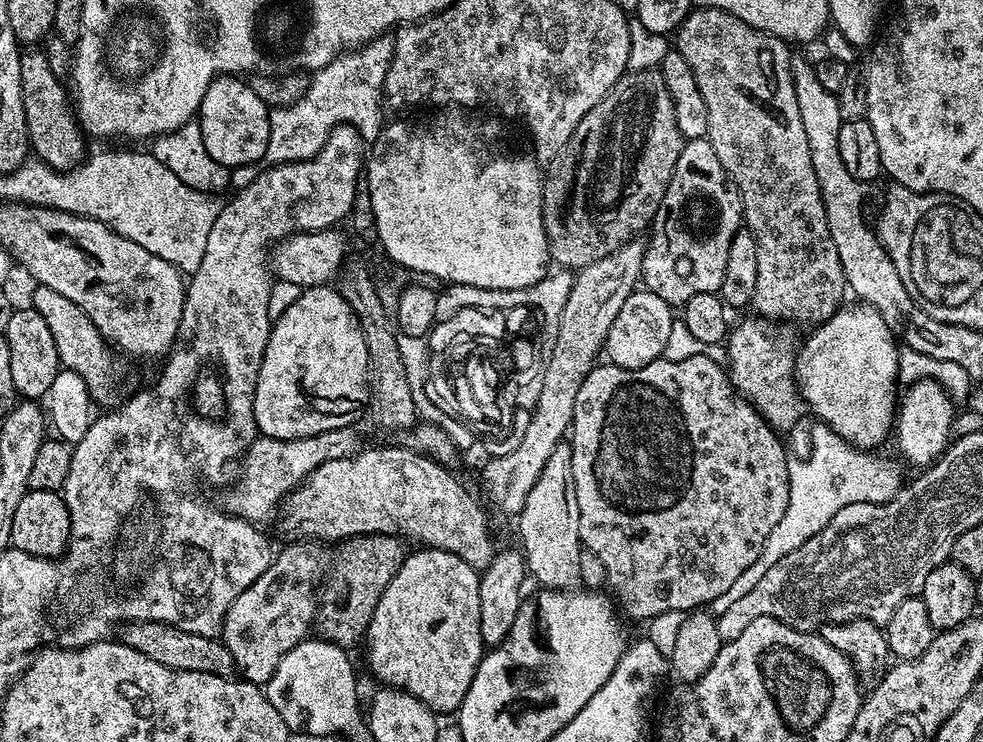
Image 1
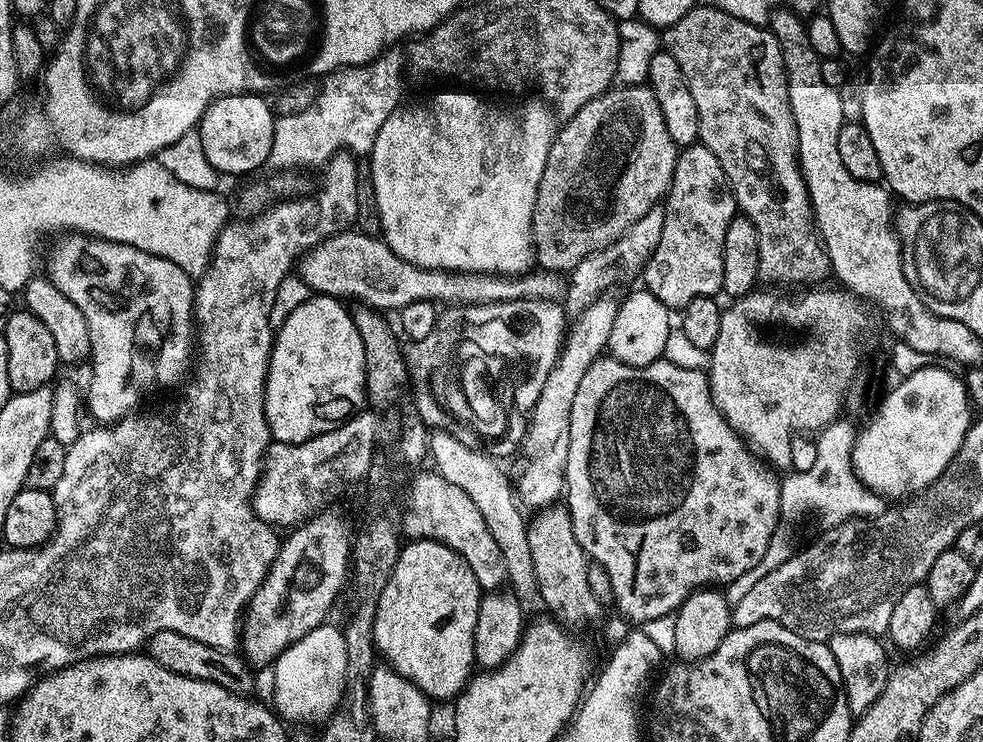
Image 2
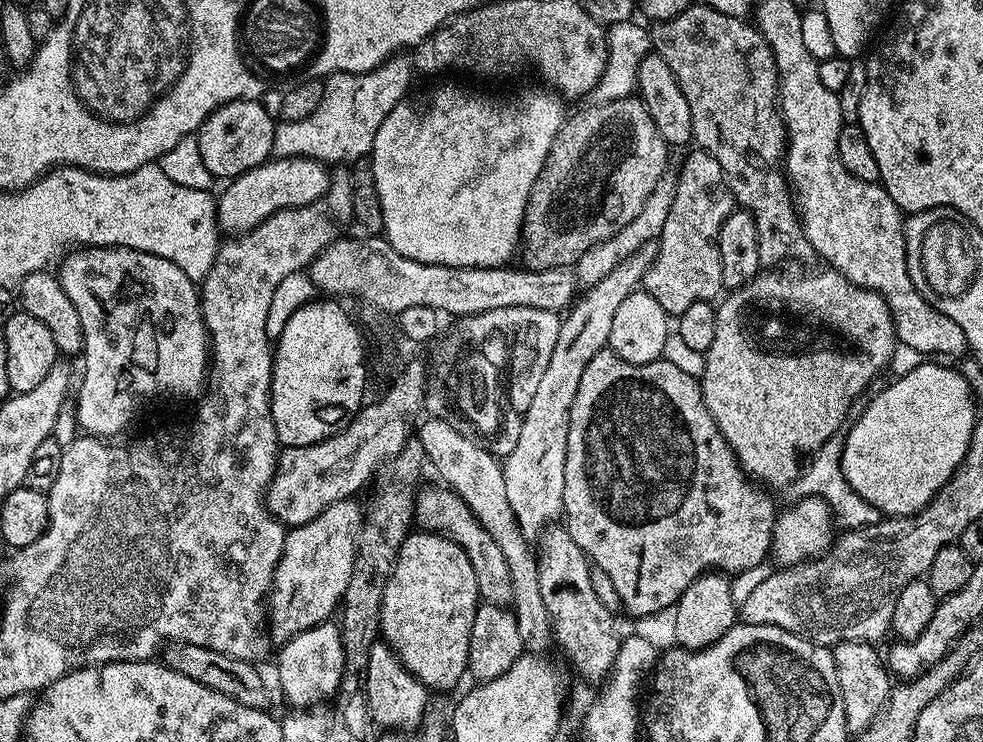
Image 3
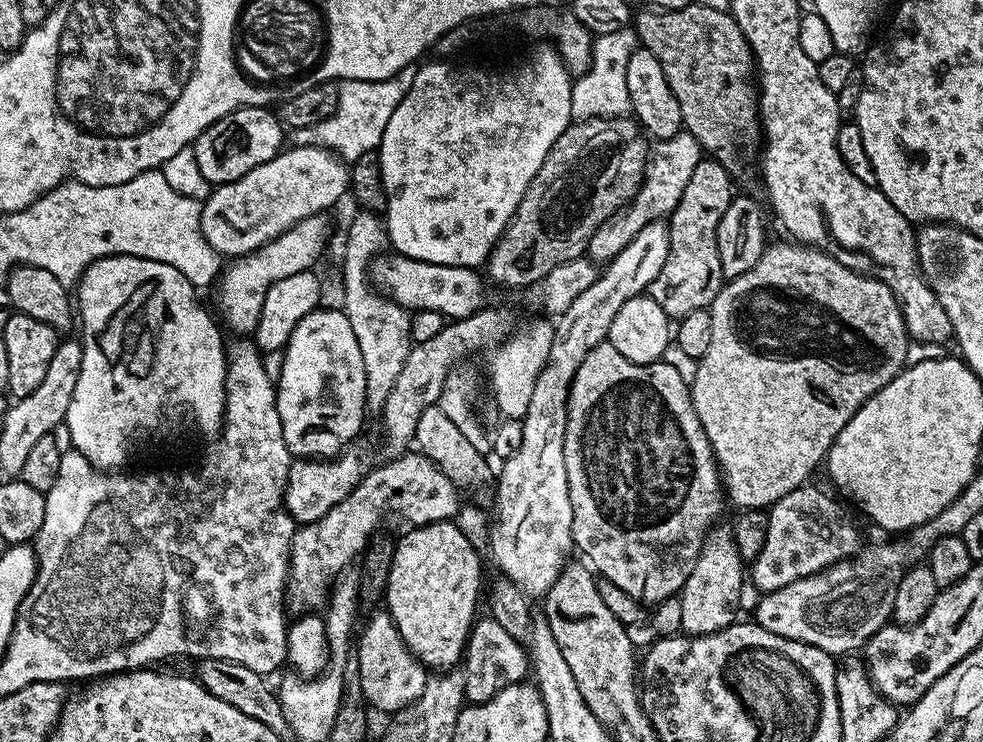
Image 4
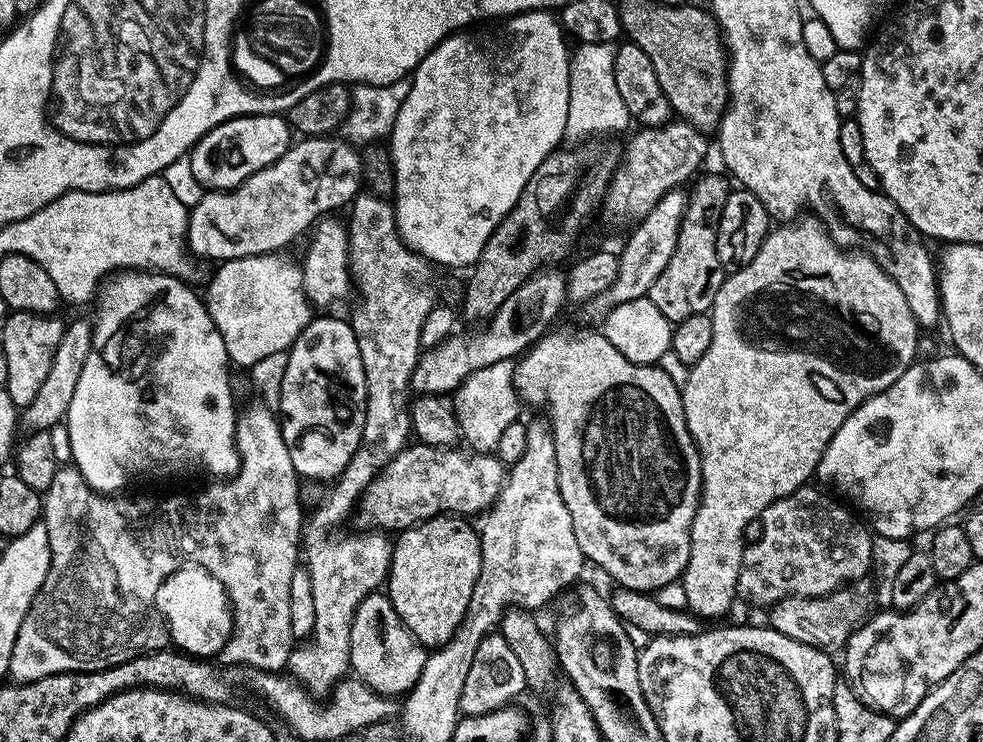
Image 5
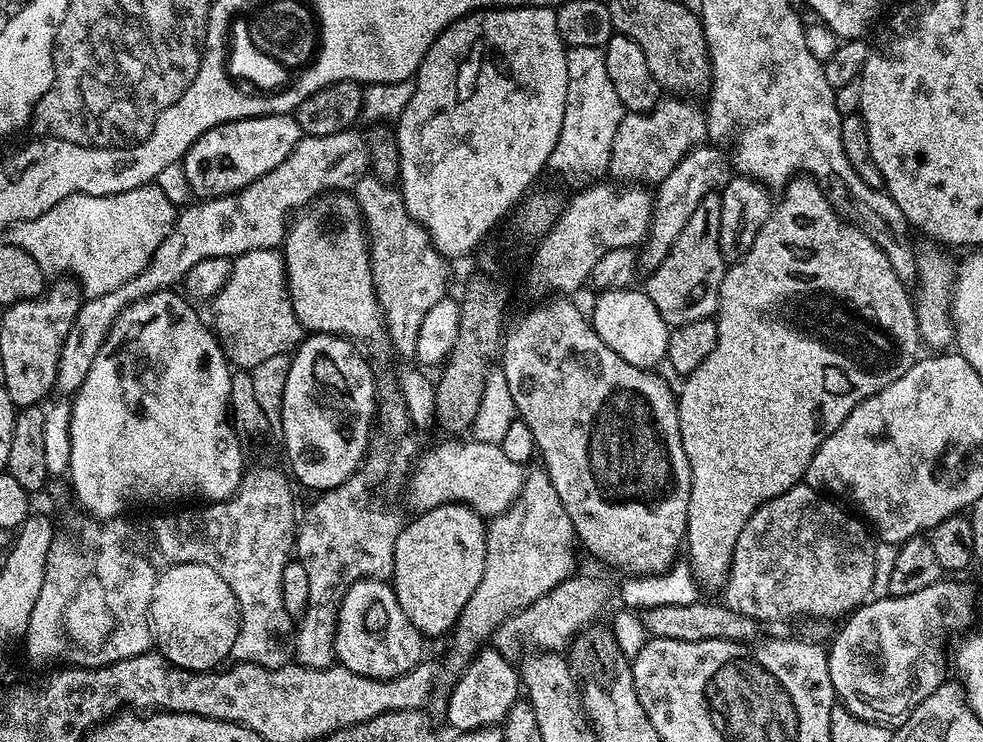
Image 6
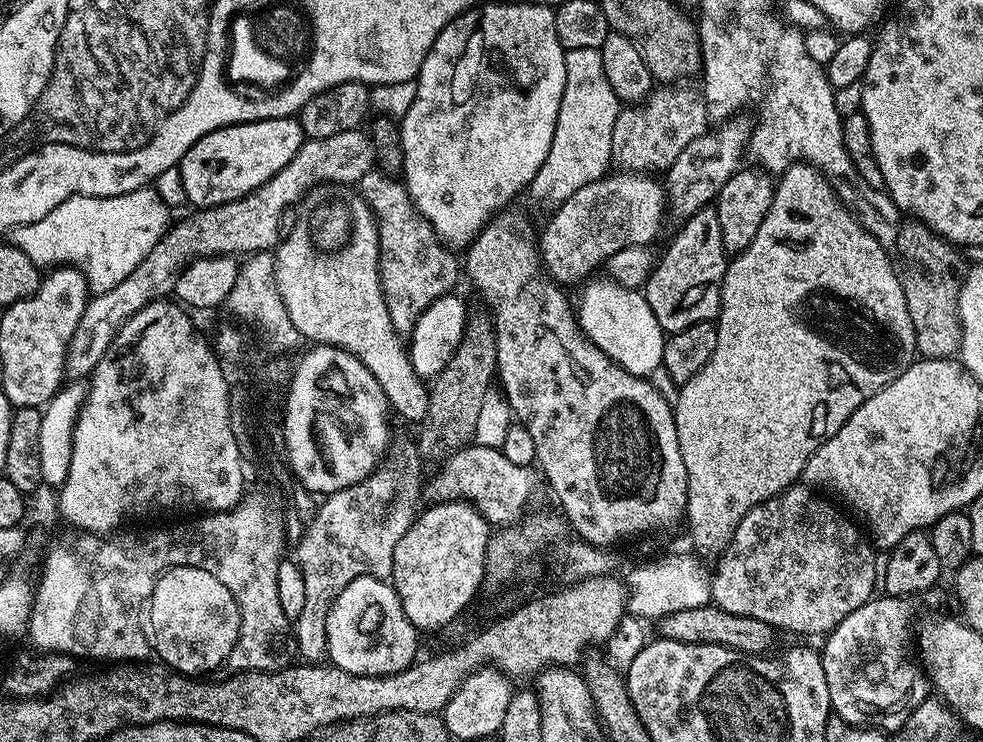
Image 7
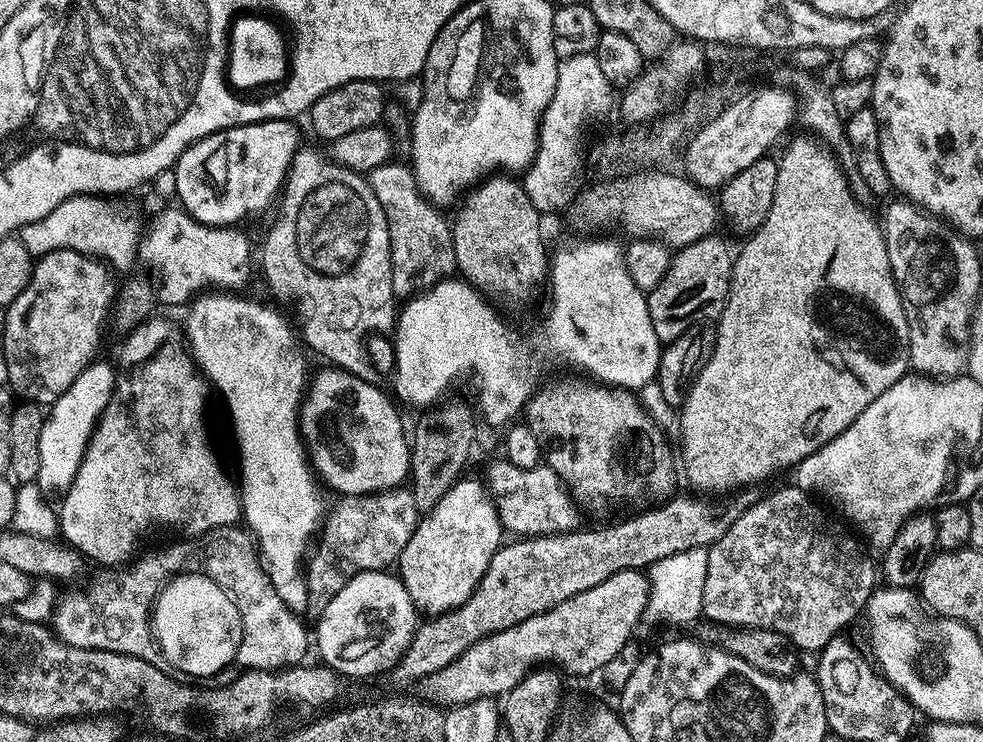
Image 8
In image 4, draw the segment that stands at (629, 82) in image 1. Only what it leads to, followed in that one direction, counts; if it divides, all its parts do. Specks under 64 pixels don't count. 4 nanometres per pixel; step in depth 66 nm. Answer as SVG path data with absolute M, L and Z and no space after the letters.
M627 115L576 120L567 125L554 146L548 148L546 162L540 164L538 174L534 174L530 186L524 189L522 202L518 202L518 210L512 215L506 231L500 233L500 241L488 256L487 279L491 283L493 280L508 288L524 290L529 284L537 284L542 278L546 278L546 274L550 274L554 266L581 259L588 251L588 243L594 230L608 223L617 212L631 204L644 180L649 155L649 137L635 119Z

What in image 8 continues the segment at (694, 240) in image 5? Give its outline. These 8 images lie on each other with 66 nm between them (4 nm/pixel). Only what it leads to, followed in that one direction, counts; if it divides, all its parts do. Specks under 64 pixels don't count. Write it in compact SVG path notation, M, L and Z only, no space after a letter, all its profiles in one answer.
M711 234L685 244L671 257L662 282L647 293L650 322L654 322L660 341L673 340L695 324L719 321L724 303L728 301L734 252L728 249L726 241L718 237Z

